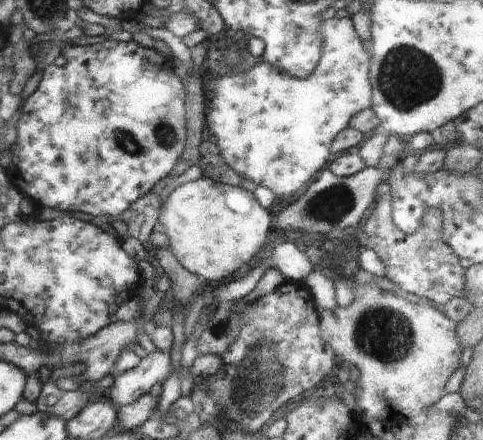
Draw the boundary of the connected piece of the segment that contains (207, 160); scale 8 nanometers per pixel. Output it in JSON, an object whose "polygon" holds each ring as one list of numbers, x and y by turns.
{"polygon":[[204,142,202,146,199,147,200,155,202,154,202,158,199,159,199,165,202,169,202,177,210,178,212,181,217,181,223,183,224,185,231,185,239,187,241,178,236,172,226,164,226,162,222,159,220,150,216,148,216,146,212,146,212,144,208,144,208,142]]}

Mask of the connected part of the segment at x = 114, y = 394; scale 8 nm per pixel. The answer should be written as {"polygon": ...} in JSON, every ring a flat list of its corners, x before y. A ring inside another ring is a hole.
{"polygon":[[156,349,146,358,142,358,136,368,120,374,114,380,114,386,107,394,108,401,117,412,122,406,134,403,140,396,147,394,152,386,163,385,174,374,175,364,171,352]]}

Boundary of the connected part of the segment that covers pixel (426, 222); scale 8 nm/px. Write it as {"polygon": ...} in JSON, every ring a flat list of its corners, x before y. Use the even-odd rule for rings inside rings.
{"polygon":[[388,194,383,200,375,202,370,215,362,222,364,230,371,236,371,250,374,250,386,269,385,277,392,283,398,285,401,293,410,293,419,296,424,301,442,307,454,297,464,297,466,289,465,269,460,264,460,258,454,254,446,242,445,228,442,225,442,214,440,209,430,208,423,217,422,227,414,235,404,235,394,227,391,220,391,198]]}

